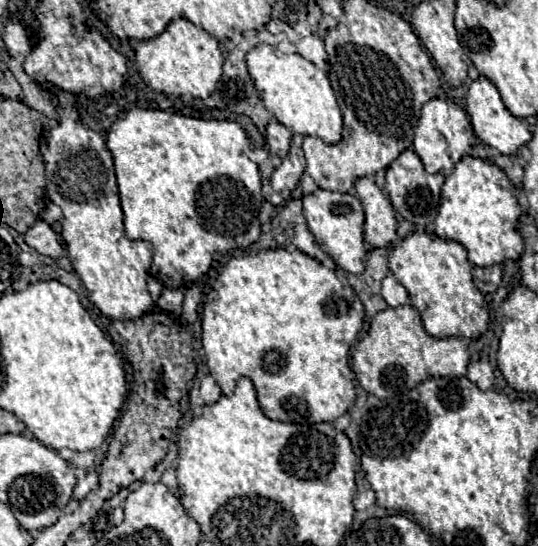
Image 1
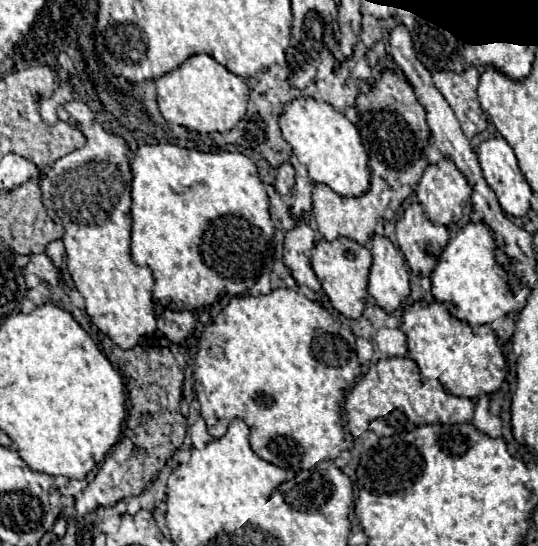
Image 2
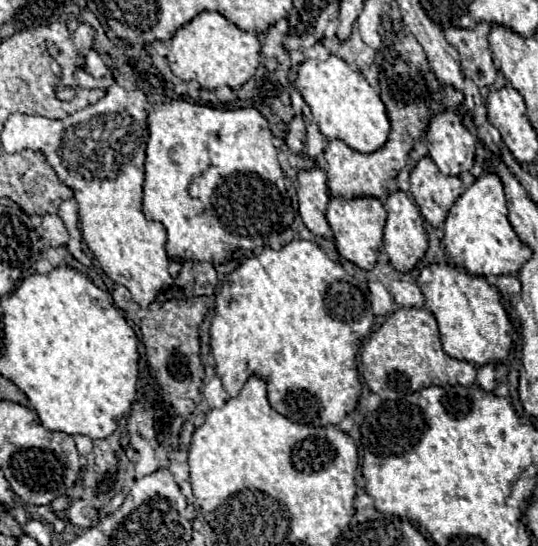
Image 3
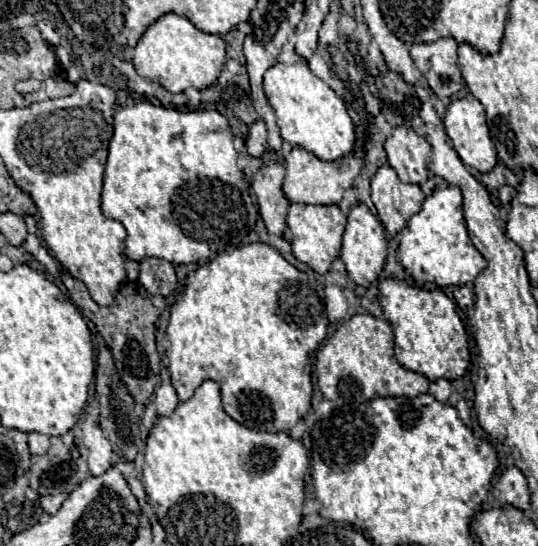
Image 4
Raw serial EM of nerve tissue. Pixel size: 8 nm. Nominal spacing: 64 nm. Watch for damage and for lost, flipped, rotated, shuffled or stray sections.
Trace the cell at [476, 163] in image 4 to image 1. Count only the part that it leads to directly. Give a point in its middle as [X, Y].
[491, 119]

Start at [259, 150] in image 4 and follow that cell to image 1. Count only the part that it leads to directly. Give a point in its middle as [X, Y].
[279, 136]

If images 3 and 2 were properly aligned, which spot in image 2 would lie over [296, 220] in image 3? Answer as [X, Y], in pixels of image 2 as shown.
[281, 268]

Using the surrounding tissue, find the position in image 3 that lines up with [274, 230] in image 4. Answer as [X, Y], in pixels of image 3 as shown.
[315, 227]

